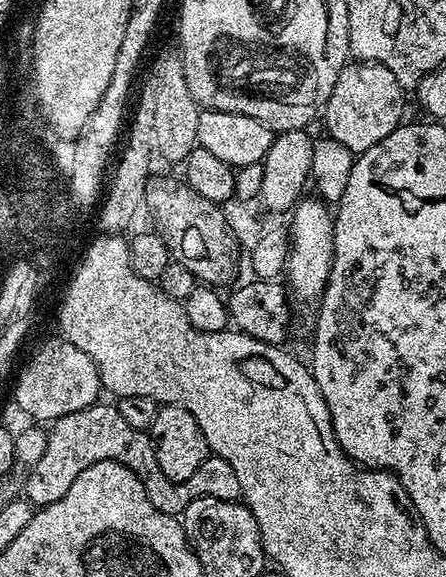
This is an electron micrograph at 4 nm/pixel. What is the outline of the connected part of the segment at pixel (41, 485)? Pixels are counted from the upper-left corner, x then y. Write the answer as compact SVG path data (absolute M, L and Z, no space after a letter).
M114 403L90 404L85 410L77 410L68 416L62 416L54 421L47 432L47 445L41 458L26 473L27 481L23 484L22 495L30 500L32 505L42 506L57 502L73 486L77 474L81 470L89 470L97 462L112 460L137 474L137 478L147 491L149 502L157 510L178 517L199 496L221 498L222 500L239 500L243 495L241 482L237 482L237 474L233 474L233 466L225 462L225 458L214 454L208 455L201 466L197 466L197 474L188 480L170 480L165 478L161 466L157 466L155 446L150 435L141 429L133 429L121 418Z

